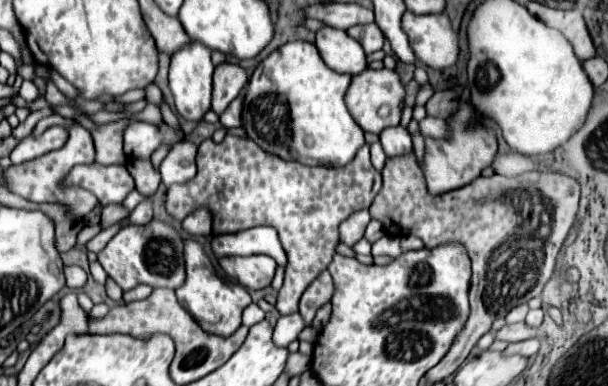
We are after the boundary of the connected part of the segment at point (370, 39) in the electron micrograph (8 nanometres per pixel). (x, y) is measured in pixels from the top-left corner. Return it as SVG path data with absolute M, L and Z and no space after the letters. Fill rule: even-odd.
M370 23L370 25L356 25L354 29L348 31L350 37L354 37L362 47L364 51L370 55L374 51L380 51L384 47L384 35L380 33L378 25L376 23Z

